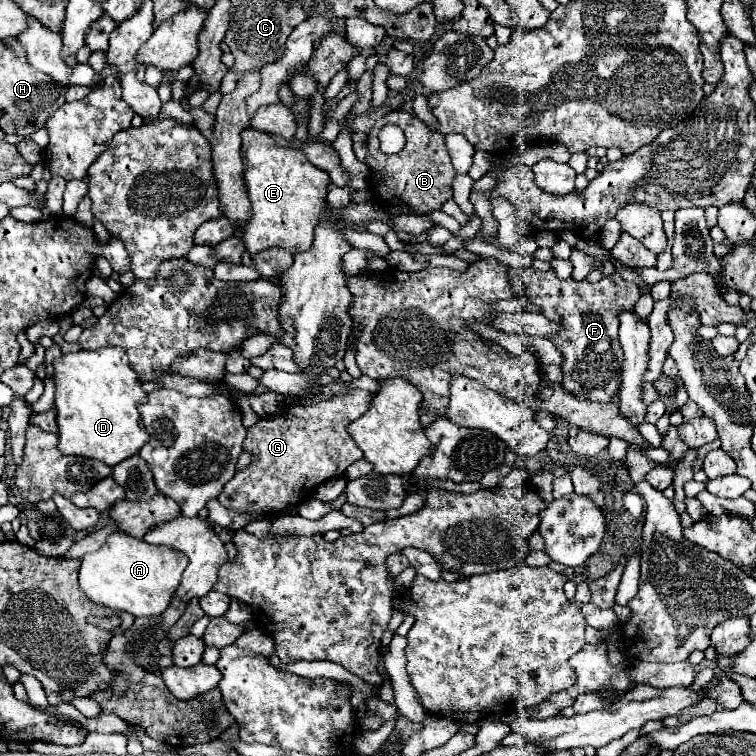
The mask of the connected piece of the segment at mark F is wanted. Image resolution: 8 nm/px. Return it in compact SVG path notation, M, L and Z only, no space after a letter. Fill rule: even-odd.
M514 268L510 270L510 282L516 294L526 294L536 306L540 306L540 312L548 318L554 320L556 324L562 324L562 332L554 336L552 344L562 352L562 388L570 392L572 396L578 396L578 400L590 400L590 402L600 402L608 404L612 398L618 394L618 388L622 384L620 376L620 366L622 366L622 348L618 342L618 316L623 310L633 309L635 303L640 298L638 287L634 282L622 280L618 272L612 272L610 276L604 276L598 282L588 282L588 280L574 280L572 276L562 280L558 278L552 270L550 272L538 272L534 268Z

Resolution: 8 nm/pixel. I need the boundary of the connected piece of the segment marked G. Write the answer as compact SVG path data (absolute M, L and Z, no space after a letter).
M348 388L334 398L314 400L314 404L290 398L280 414L260 418L248 428L244 440L244 450L252 454L252 462L226 482L220 504L250 518L288 512L312 496L322 482L344 476L346 468L362 458L362 450L348 434L348 424L370 410L372 396L372 392Z

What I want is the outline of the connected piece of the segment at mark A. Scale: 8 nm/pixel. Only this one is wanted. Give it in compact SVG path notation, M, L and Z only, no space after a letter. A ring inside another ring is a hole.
M118 530L110 534L96 552L82 558L78 574L80 588L94 600L94 604L130 612L132 616L160 616L180 584L186 564L188 560L182 554L174 554L166 546L150 546L144 540Z

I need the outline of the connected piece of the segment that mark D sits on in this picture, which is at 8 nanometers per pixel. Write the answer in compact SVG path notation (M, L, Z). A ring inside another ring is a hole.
M118 346L62 354L52 362L56 384L58 450L100 460L108 466L134 456L148 440L136 410L146 400L138 376L128 366L128 356Z

